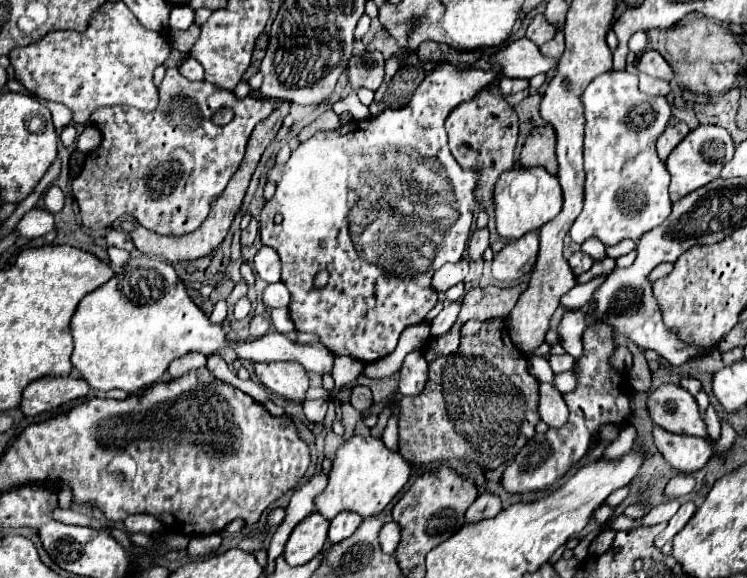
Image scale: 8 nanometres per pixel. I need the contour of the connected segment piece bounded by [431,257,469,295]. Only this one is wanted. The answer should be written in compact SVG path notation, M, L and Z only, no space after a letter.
M463 257L461 263L447 263L447 265L443 265L443 267L435 273L431 285L433 285L435 293L441 295L441 293L445 293L449 287L461 283L461 281L467 277L467 273L469 273L469 261Z

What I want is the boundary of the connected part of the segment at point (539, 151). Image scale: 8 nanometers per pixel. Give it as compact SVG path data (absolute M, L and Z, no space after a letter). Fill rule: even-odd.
M549 125L535 127L521 149L519 155L521 167L543 167L549 175L557 175L557 157L555 157L555 131Z

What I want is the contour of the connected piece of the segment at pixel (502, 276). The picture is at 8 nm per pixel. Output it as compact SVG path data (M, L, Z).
M527 233L517 241L507 243L493 259L493 277L503 283L511 283L527 275L539 253L539 233Z

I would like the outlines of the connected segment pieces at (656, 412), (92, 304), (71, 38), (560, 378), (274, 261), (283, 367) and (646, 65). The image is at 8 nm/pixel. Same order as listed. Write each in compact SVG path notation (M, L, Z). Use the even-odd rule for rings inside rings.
M661 385L655 389L647 399L647 409L653 423L669 433L707 435L695 397L679 385Z
M133 257L127 265L121 267L105 285L95 289L93 293L85 295L69 323L73 335L73 367L83 377L91 389L109 391L109 389L123 389L127 393L137 393L139 389L153 385L159 377L167 371L169 363L189 351L201 351L205 355L219 351L229 341L221 325L213 325L205 313L189 299L183 281L177 277L173 265L157 257Z
M107 1L93 13L93 19L89 19L89 27L85 31L81 33L79 31L53 31L33 45L13 49L9 53L9 59L15 69L15 79L29 93L45 101L63 103L71 111L73 123L87 125L89 115L99 107L133 105L143 111L151 111L153 107L157 107L157 87L153 83L153 69L165 63L169 53L171 53L171 43L167 35L143 29L139 19L129 11L129 7L125 7L125 3Z
M575 367L571 371L565 371L561 375L555 375L555 387L561 391L561 393L569 393L577 387L577 373L575 373Z
M261 247L255 255L255 273L265 283L277 283L281 281L281 261L277 259L277 253L269 247Z
M259 361L259 363L253 363L253 369L259 381L275 395L281 395L285 399L299 401L299 403L305 399L305 391L309 389L309 379L305 369L299 363Z
M647 49L647 51L641 55L637 67L639 67L641 73L651 75L651 77L665 79L665 81L671 81L671 79L673 79L673 71L671 71L669 63L667 63L655 49Z

